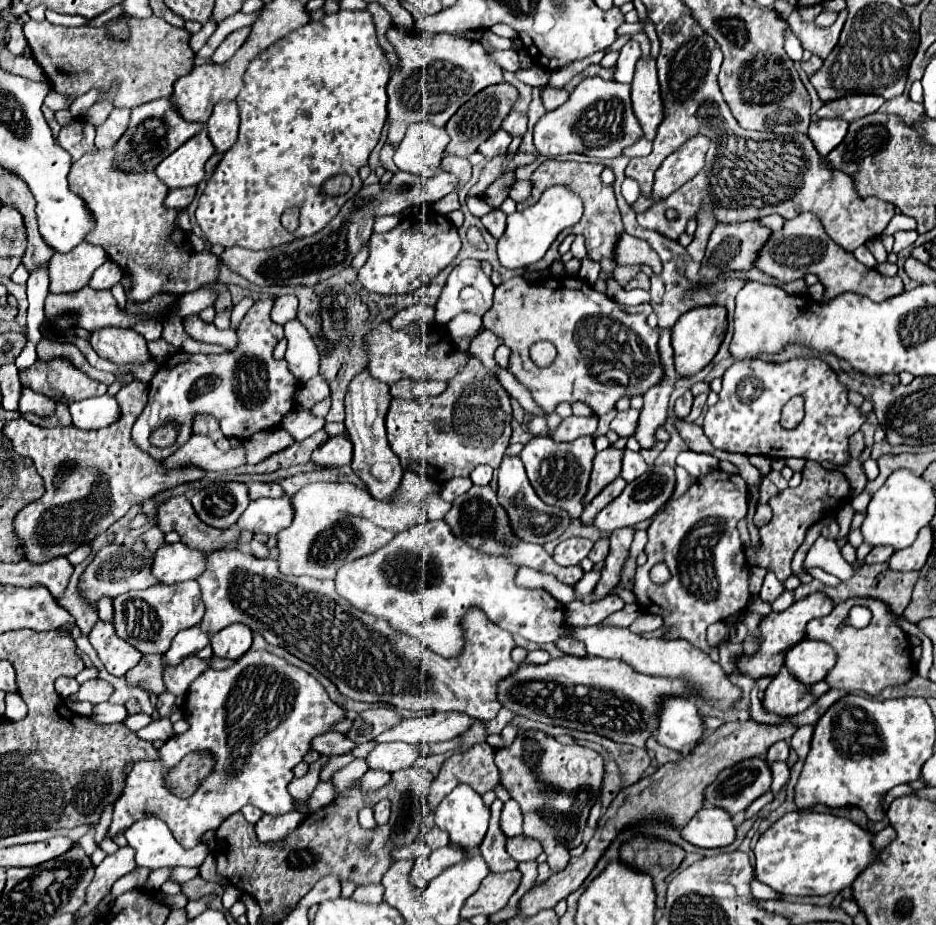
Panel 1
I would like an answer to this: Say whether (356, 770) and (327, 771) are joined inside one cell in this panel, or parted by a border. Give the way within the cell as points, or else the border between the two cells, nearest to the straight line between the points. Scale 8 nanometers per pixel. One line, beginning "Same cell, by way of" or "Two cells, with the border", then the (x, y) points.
Two cells, with the border (331, 780), (331, 777), (333, 776), (333, 773), (335, 773), (335, 771), (341, 770), (343, 767), (346, 767), (349, 763), (352, 763), (354, 759)

